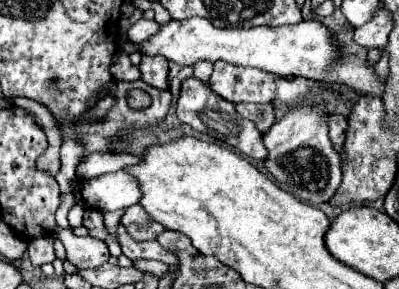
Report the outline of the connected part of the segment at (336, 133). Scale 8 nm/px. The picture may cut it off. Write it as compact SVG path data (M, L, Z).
M336 115L336 123L332 123L332 127L330 127L330 139L332 139L332 143L334 143L334 147L336 147L338 153L342 153L340 147L344 143L344 131L346 131L346 127L348 127L346 117Z

